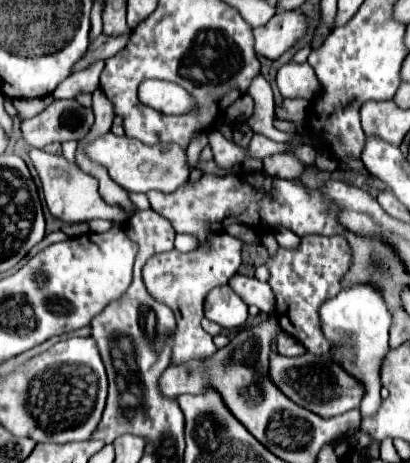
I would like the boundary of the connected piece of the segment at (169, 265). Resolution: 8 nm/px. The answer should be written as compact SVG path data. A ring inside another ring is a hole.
M226 232L212 236L208 246L192 250L192 252L162 252L154 254L142 268L144 274L144 284L150 290L150 294L166 302L176 316L176 332L174 332L174 350L172 350L172 364L182 364L192 358L204 358L214 354L216 346L212 342L212 336L206 334L200 326L200 320L204 318L204 298L206 294L222 284L228 284L230 276L236 274L242 258L242 242L228 236Z

